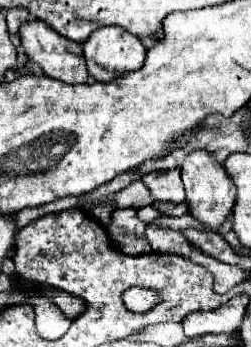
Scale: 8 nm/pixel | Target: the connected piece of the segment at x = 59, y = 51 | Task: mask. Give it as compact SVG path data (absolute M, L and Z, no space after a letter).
M40 20L24 24L20 28L20 38L22 38L22 46L24 46L24 52L28 54L28 58L32 62L36 62L48 78L54 78L54 80L60 80L60 82L66 82L66 84L84 84L84 82L88 82L86 62L84 62L82 46L78 42L62 38L60 34L56 34L52 28L48 28Z

